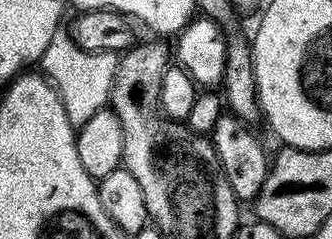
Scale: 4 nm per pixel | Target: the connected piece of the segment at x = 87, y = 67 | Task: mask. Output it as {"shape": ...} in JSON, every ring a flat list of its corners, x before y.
{"shape":[[60,26,55,30,49,47,40,58,39,66,42,73,59,91,59,97,72,126,76,128,83,126,86,120,106,107,118,59,116,51,89,53,88,50,82,49,72,40,71,33,66,27]]}

